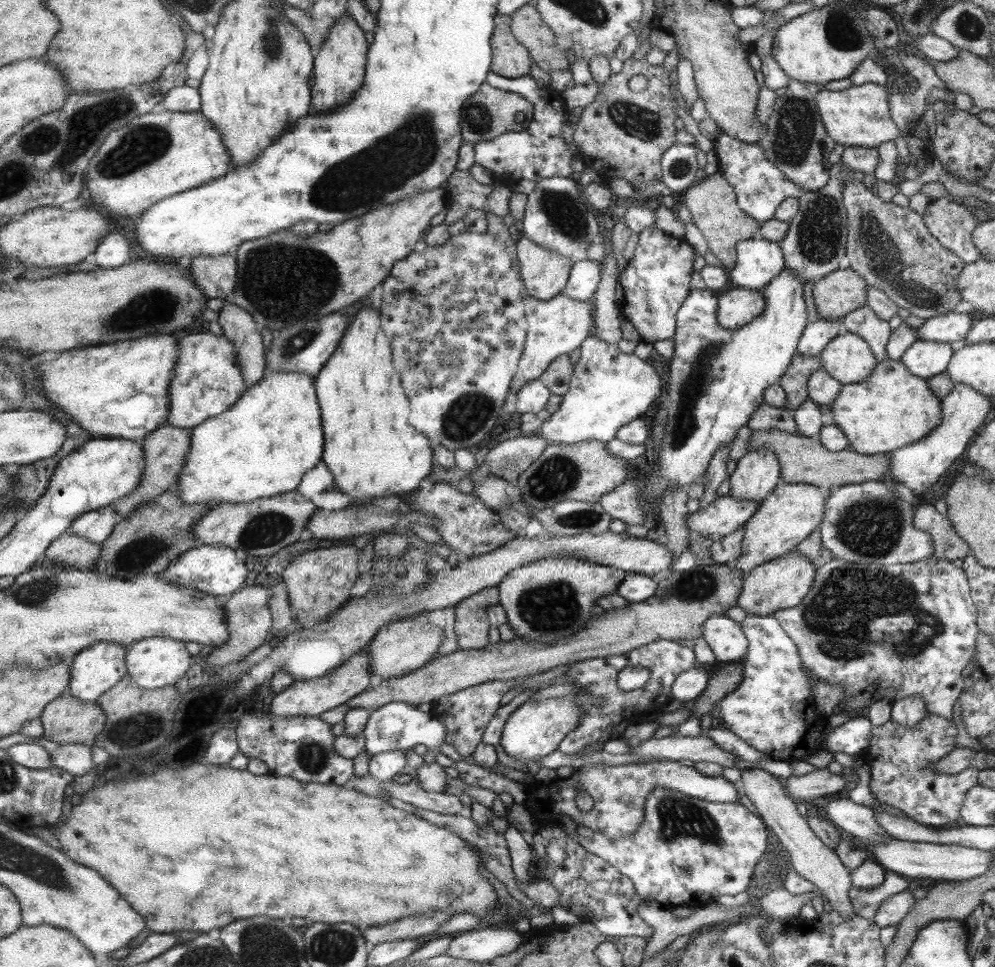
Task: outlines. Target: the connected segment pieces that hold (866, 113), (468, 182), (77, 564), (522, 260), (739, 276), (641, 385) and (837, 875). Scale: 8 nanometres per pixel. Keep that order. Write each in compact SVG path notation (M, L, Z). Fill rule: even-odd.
M873 83L850 85L839 91L818 90L814 98L825 132L843 147L875 148L882 142L895 139L897 126L889 118L887 96L883 88Z
M454 170L445 188L450 198L443 221L447 226L462 219L468 210L484 209L490 193L490 186L475 181L468 170Z
M68 532L53 542L41 559L56 560L74 570L93 570L101 551L102 544Z
M521 236L516 242L518 269L521 280L529 294L546 301L563 293L573 260L558 255L554 250L537 246L532 240Z
M747 239L736 242L736 264L729 270L729 280L736 288L747 290L763 289L781 269L784 268L784 258L781 258L781 247L768 239Z
M590 335L581 342L580 357L575 364L568 390L561 398L561 405L534 430L534 434L539 434L547 445L569 445L597 440L609 442L618 428L635 420L639 414L647 410L647 406L655 400L659 390L661 382L649 364L641 362L633 354L622 354L612 343L606 343L603 339Z
M759 768L751 770L741 770L740 779L743 783L743 794L751 801L753 807L757 810L757 816L763 820L765 827L774 837L774 841L781 844L789 855L789 862L793 870L813 884L814 890L823 894L827 904L832 910L844 915L844 918L850 918L854 915L849 897L848 890L851 888L850 870L843 867L835 852L825 847L807 825L805 817L801 816L796 810L796 803L789 798L784 788L772 774L767 774Z

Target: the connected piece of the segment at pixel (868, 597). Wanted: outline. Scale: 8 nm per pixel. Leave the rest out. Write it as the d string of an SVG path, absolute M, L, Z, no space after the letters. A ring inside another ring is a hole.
M933 556L922 558L920 561L896 564L896 565L878 565L863 564L854 562L845 562L841 559L830 559L821 567L816 568L816 576L812 582L812 588L804 596L800 605L794 608L777 610L771 615L777 619L785 634L795 643L800 655L800 661L803 662L804 668L809 670L813 676L825 684L840 684L845 692L844 709L852 715L853 719L856 715L864 714L866 708L877 700L886 700L888 703L909 696L919 696L924 702L926 712L940 715L941 718L951 720L951 706L953 702L958 700L957 694L963 688L963 678L961 678L961 670L967 666L967 662L973 656L973 648L976 648L975 638L978 637L977 628L975 628L975 608L973 608L972 598L969 598L968 577L964 570L954 566L951 561L942 561L935 559Z

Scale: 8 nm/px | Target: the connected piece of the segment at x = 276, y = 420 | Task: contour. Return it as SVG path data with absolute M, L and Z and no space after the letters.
M266 372L260 382L247 387L235 404L217 417L191 429L189 454L177 473L173 487L179 490L181 504L210 504L221 502L256 501L258 498L276 497L296 490L301 477L323 457L323 430L320 404L316 395L315 379L301 373Z

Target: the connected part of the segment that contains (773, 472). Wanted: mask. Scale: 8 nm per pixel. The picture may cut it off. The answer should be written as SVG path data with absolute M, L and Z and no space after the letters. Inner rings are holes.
M752 450L736 463L727 480L733 498L760 503L777 486L780 464L771 450Z

